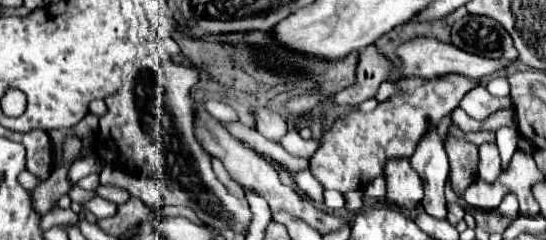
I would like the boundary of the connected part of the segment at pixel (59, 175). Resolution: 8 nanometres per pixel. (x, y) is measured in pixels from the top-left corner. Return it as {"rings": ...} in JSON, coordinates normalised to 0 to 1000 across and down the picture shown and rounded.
{"rings":[[[115,675],[97,717],[97,733],[90,733],[90,750],[82,767],[71,767],[64,792],[57,792],[57,850],[68,892],[82,900],[97,867],[97,850],[126,800],[126,783],[130,783],[126,692],[130,692],[130,675]]]}

